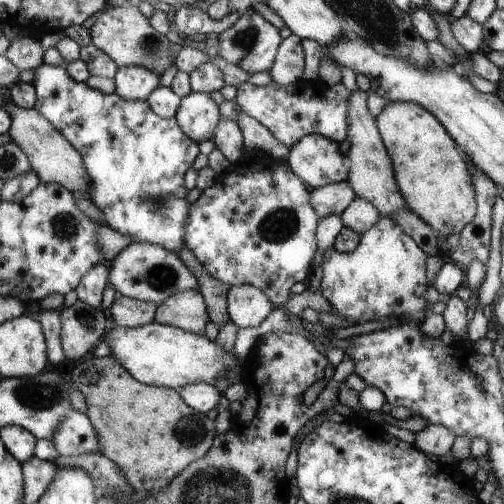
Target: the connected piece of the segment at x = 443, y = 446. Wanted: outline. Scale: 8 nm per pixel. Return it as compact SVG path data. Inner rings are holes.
M426 425L420 432L416 432L413 445L426 456L441 457L451 451L455 442L455 435L444 426Z

